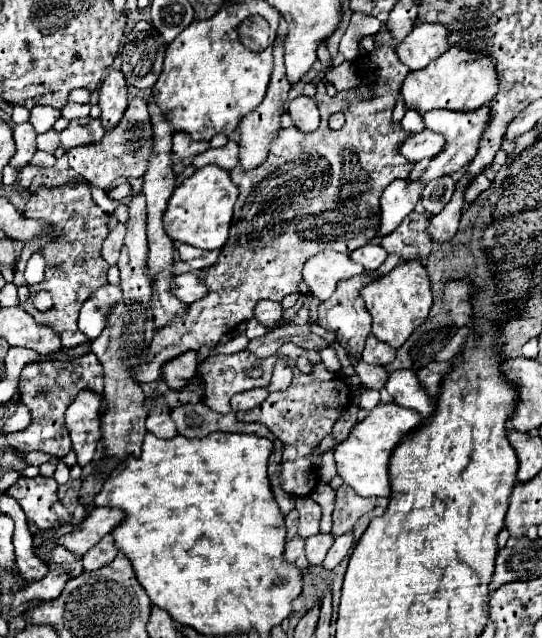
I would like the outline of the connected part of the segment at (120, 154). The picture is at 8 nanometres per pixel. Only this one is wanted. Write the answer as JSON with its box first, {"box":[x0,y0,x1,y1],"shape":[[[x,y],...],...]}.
{"box":[67,99,153,189],"shape":[[[133,99],[119,123],[113,131],[105,133],[105,139],[97,143],[97,147],[73,147],[67,157],[69,165],[93,187],[109,189],[113,181],[119,177],[141,177],[147,169],[149,161],[149,145],[153,143],[153,129],[149,123],[147,113],[147,101],[145,99]]]}

